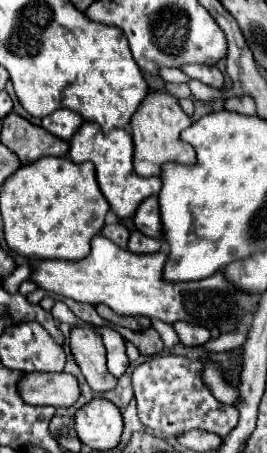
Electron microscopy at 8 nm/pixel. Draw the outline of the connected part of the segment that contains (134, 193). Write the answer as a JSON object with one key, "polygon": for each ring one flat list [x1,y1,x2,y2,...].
{"polygon":[[84,123,80,131,76,131,76,135,70,139,70,159,74,163,92,161,96,165,96,177,98,177,100,191,108,199,110,209,120,219,132,219,140,203,150,195,158,195,162,189,160,177,144,179,134,173,132,155,134,155,134,141,126,129,116,129,110,135,104,135,96,123]]}

